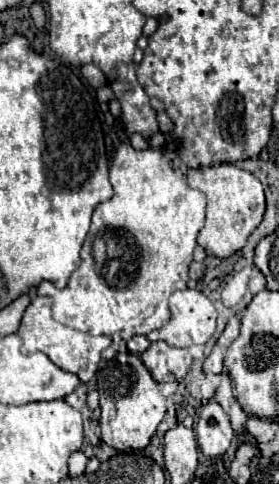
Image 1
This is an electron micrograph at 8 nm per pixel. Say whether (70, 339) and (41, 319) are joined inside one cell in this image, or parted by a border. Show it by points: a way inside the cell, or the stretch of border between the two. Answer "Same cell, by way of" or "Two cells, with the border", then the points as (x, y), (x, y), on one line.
Same cell, by way of (53, 334)

